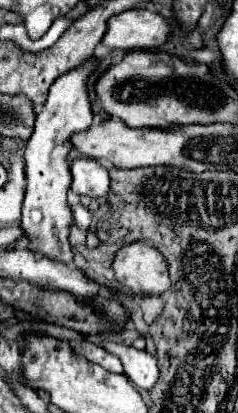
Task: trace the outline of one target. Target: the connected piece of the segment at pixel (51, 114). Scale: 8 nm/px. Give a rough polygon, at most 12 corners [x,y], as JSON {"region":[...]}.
{"region":[[84,64],[24,146],[28,250],[72,264],[70,138],[92,124]]}

